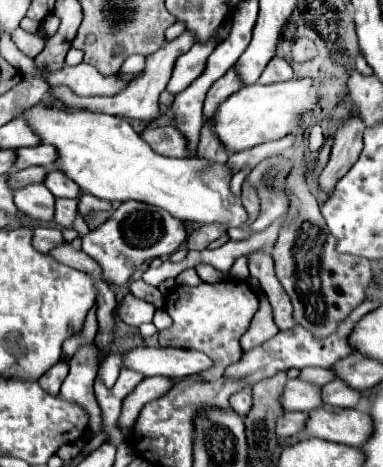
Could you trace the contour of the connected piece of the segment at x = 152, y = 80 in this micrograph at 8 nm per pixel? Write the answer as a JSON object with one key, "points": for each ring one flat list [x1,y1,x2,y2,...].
{"points":[[184,31,178,39,166,43,160,51,152,53,146,57,146,67,144,71,132,79,120,93,112,95,112,97,78,97,74,95,72,91,68,91,66,87,54,87,54,95,66,103,66,105,72,105,72,107,84,107,84,109,90,109,90,111,96,111,96,113,108,113,108,115,120,115,120,117,130,117,130,119,140,119,144,123,152,123,152,119,158,119,160,113,158,113,158,97,160,93,166,89,168,81,170,81,170,75,172,75,172,65,174,61,186,53,190,47,194,45,194,35,190,31]]}

